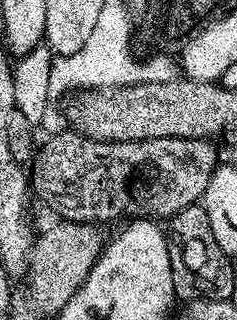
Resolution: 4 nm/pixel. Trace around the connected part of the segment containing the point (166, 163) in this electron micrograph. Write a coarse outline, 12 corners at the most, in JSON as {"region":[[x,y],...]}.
{"region":[[74,129],[34,152],[56,216],[170,221],[220,162],[209,139],[102,143]]}

